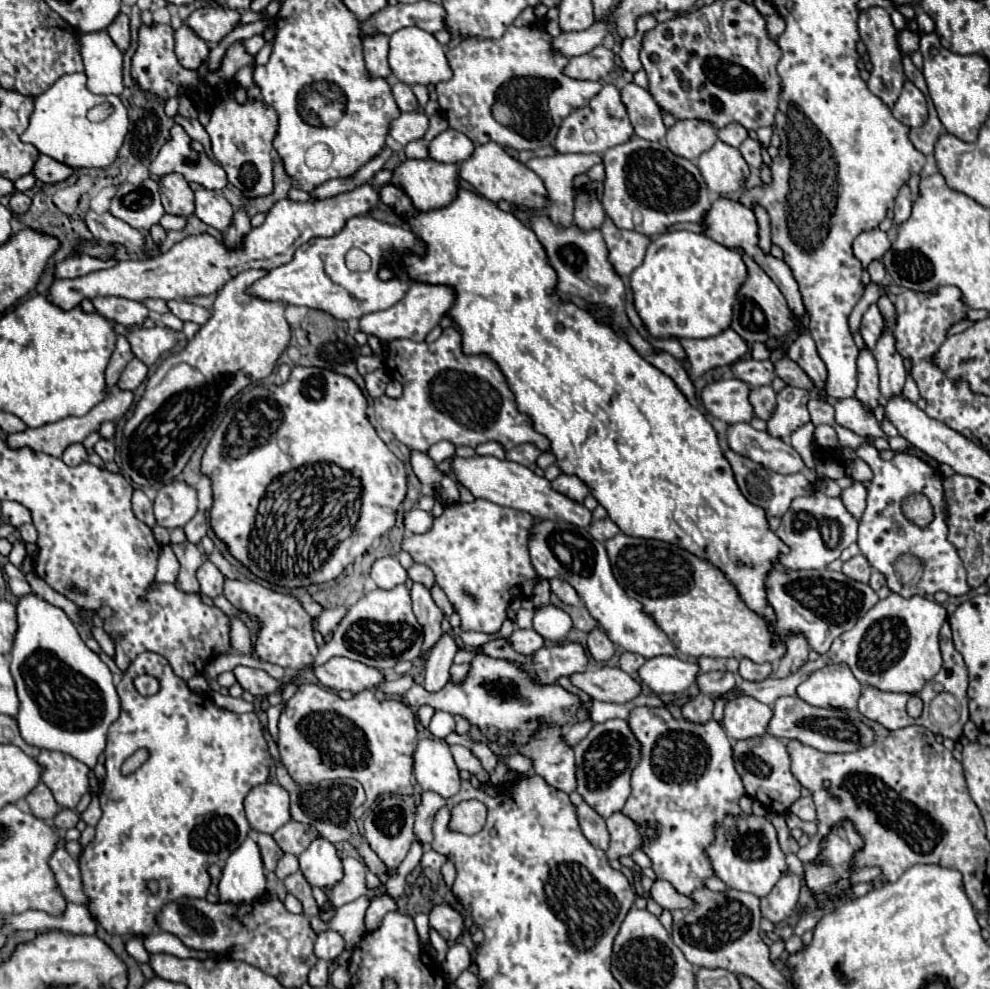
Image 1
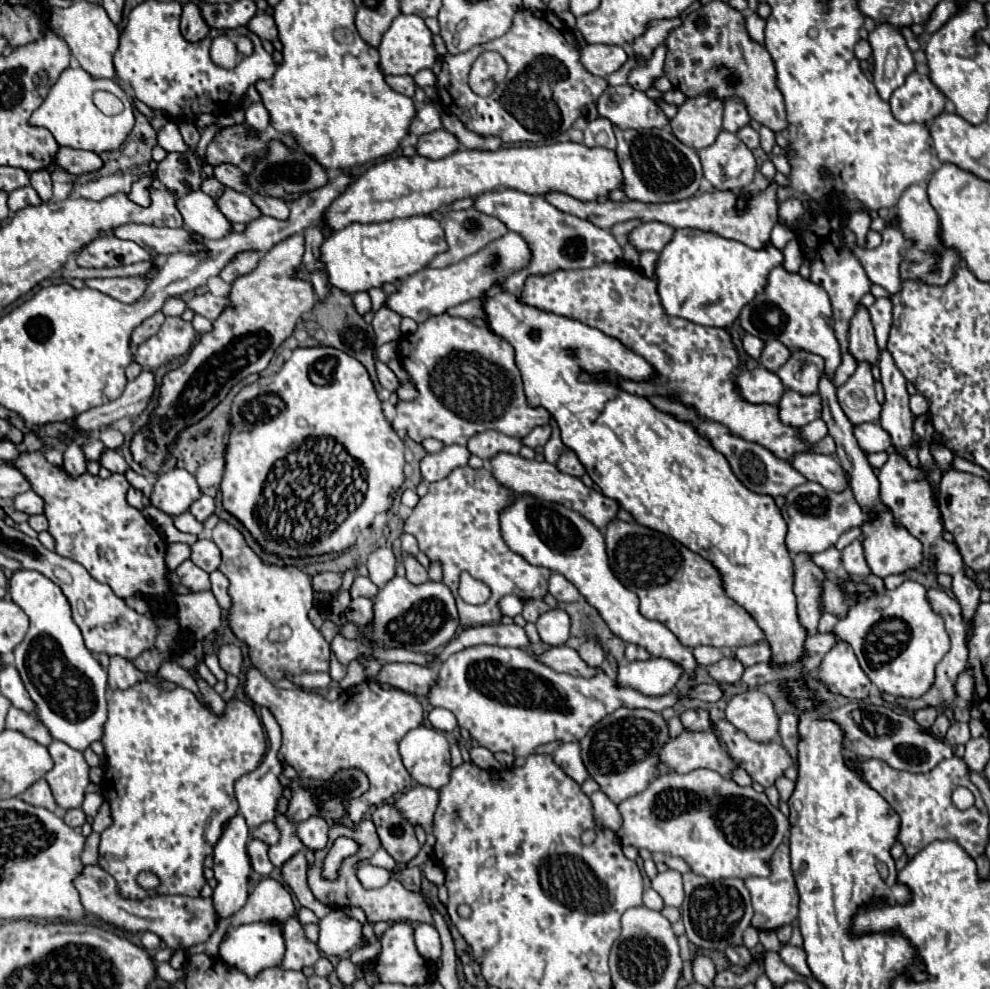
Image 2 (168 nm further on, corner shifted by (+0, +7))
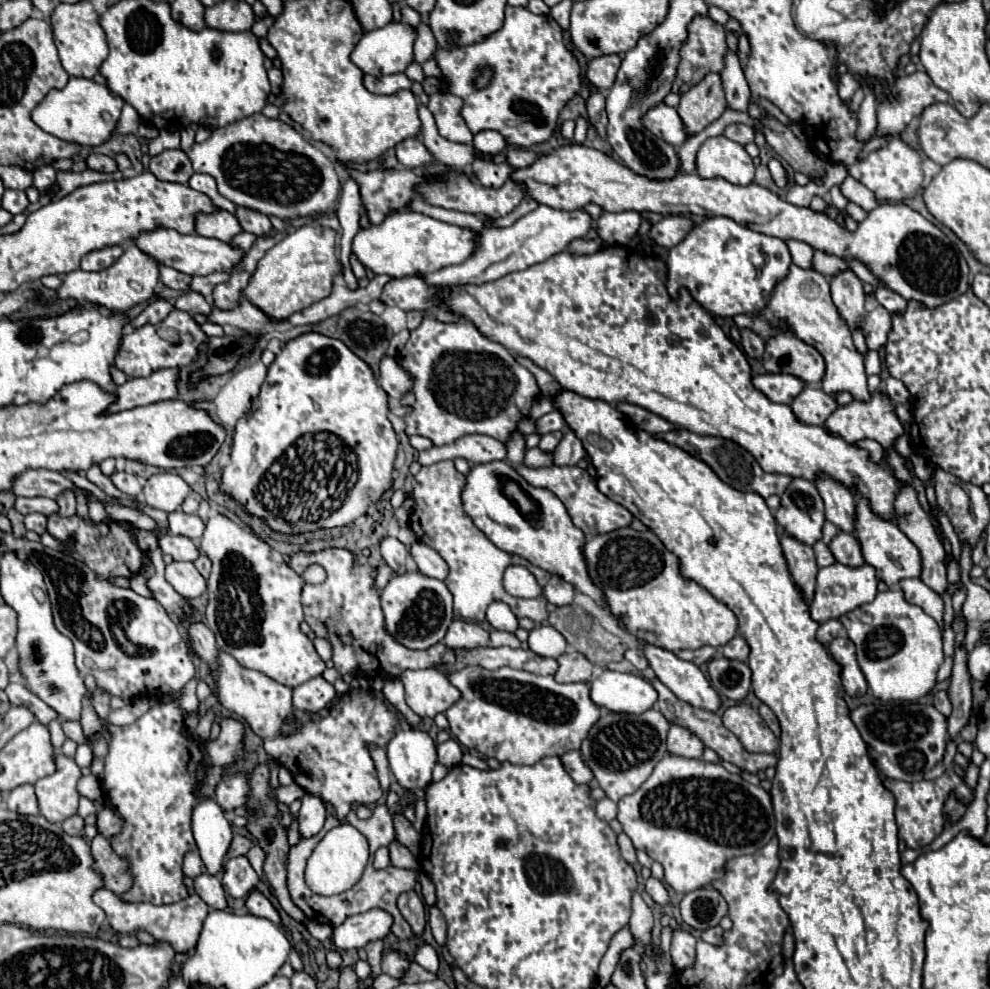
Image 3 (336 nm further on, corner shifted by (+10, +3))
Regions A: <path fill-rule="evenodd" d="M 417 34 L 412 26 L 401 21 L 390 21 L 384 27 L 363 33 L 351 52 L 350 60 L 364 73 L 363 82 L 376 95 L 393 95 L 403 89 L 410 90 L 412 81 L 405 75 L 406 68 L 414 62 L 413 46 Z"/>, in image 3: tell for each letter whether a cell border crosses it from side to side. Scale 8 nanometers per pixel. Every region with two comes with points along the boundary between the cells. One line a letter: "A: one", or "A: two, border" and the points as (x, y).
A: two, border (404, 73), (397, 72), (395, 74), (377, 76), (364, 74)

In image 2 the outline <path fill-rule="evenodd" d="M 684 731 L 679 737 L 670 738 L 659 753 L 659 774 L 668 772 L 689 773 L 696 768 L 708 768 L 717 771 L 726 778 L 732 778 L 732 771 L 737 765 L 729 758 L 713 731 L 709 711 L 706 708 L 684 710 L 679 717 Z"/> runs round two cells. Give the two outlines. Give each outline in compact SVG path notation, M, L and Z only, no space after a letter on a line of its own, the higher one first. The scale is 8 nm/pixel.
M706 708L684 710L679 717L682 726L690 732L708 731L713 728L709 711Z
M713 728L701 732L684 730L679 737L670 738L659 753L659 774L684 774L696 768L708 768L723 777L732 778L736 767Z

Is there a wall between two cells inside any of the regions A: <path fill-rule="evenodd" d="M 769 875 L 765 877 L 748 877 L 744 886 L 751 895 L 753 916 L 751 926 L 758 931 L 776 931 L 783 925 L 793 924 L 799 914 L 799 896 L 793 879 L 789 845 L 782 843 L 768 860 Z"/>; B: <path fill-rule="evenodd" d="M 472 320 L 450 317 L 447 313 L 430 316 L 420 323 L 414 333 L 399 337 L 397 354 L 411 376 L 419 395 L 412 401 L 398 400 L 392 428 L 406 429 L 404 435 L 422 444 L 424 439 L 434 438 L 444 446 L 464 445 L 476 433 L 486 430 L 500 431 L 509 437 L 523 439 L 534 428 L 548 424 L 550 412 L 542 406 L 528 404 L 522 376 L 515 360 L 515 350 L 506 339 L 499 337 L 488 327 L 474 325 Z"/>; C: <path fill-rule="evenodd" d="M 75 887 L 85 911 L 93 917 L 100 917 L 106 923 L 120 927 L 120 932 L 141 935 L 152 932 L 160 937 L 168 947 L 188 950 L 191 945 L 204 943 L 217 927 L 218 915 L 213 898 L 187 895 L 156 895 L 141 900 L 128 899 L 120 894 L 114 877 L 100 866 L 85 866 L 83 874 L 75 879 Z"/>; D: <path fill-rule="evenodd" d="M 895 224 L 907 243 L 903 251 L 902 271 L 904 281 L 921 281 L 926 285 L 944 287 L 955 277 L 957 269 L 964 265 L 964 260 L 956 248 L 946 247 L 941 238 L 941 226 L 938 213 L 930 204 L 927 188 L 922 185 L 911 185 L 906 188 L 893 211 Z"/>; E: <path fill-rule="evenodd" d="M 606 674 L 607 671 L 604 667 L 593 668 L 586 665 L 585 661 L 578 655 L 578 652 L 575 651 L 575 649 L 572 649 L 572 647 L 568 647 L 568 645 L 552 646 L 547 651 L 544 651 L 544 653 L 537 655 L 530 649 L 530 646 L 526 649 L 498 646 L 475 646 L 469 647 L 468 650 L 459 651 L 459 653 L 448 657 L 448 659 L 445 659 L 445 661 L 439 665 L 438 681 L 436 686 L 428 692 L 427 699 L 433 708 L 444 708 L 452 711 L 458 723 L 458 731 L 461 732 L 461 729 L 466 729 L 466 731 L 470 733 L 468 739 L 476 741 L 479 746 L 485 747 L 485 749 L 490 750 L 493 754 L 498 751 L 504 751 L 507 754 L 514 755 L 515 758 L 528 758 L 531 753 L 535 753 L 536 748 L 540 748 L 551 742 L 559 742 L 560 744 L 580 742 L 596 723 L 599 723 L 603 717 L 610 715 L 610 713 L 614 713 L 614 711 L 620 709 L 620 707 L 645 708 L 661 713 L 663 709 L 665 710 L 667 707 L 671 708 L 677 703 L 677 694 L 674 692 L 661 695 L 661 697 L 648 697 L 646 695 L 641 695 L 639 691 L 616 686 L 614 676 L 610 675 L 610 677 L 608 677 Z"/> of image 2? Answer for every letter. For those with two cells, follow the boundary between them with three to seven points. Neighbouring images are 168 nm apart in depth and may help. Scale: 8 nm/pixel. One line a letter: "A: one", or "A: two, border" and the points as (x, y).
A: one
B: one
C: one
D: one
E: two, border (526, 648), (537, 660), (557, 672), (565, 672), (574, 676), (591, 676), (605, 670)

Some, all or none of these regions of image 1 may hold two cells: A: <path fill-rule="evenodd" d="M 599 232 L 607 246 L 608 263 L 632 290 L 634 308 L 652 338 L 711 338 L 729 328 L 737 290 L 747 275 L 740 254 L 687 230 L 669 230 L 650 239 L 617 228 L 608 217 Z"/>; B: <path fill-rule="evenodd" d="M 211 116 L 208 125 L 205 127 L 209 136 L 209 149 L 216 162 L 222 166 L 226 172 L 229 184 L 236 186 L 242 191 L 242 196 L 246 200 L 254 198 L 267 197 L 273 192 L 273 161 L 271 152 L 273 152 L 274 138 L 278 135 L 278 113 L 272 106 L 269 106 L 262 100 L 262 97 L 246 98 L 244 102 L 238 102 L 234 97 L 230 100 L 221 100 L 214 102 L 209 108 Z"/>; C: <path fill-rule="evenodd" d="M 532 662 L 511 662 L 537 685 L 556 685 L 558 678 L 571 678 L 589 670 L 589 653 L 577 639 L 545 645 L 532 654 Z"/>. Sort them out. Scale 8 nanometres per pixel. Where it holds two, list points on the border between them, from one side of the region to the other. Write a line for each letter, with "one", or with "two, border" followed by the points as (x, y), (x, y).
A: two, border (651, 239), (644, 251), (642, 261), (628, 275), (627, 282)
B: one
C: one

